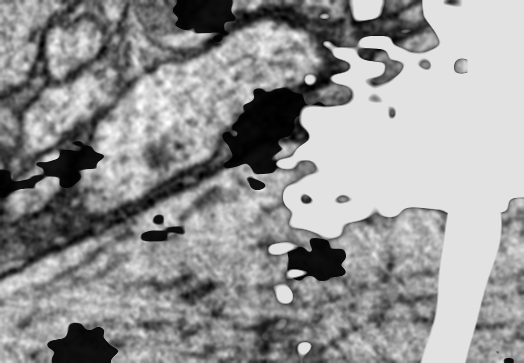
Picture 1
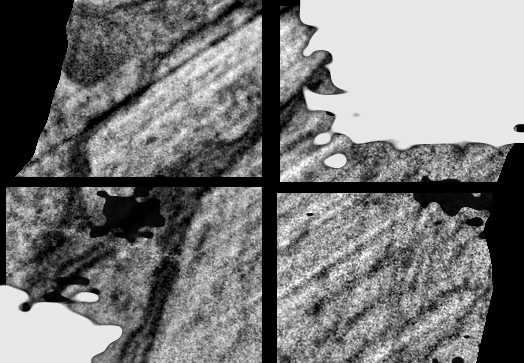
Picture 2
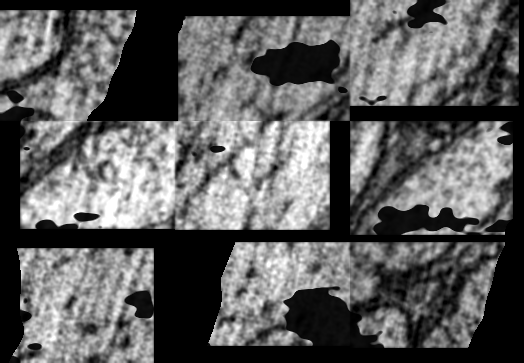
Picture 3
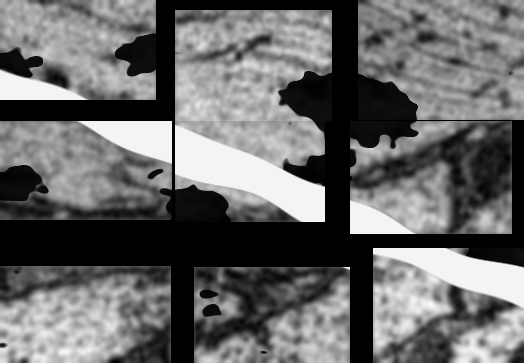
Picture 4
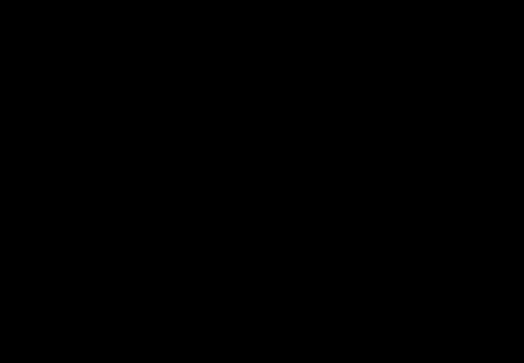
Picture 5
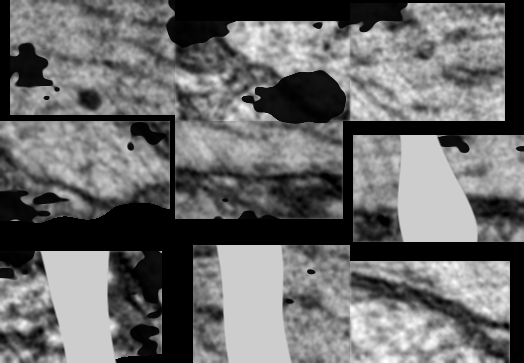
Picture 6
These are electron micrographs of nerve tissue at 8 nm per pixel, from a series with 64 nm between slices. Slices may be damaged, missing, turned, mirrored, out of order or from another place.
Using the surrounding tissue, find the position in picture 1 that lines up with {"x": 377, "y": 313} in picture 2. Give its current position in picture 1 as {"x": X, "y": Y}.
{"x": 313, "y": 334}

